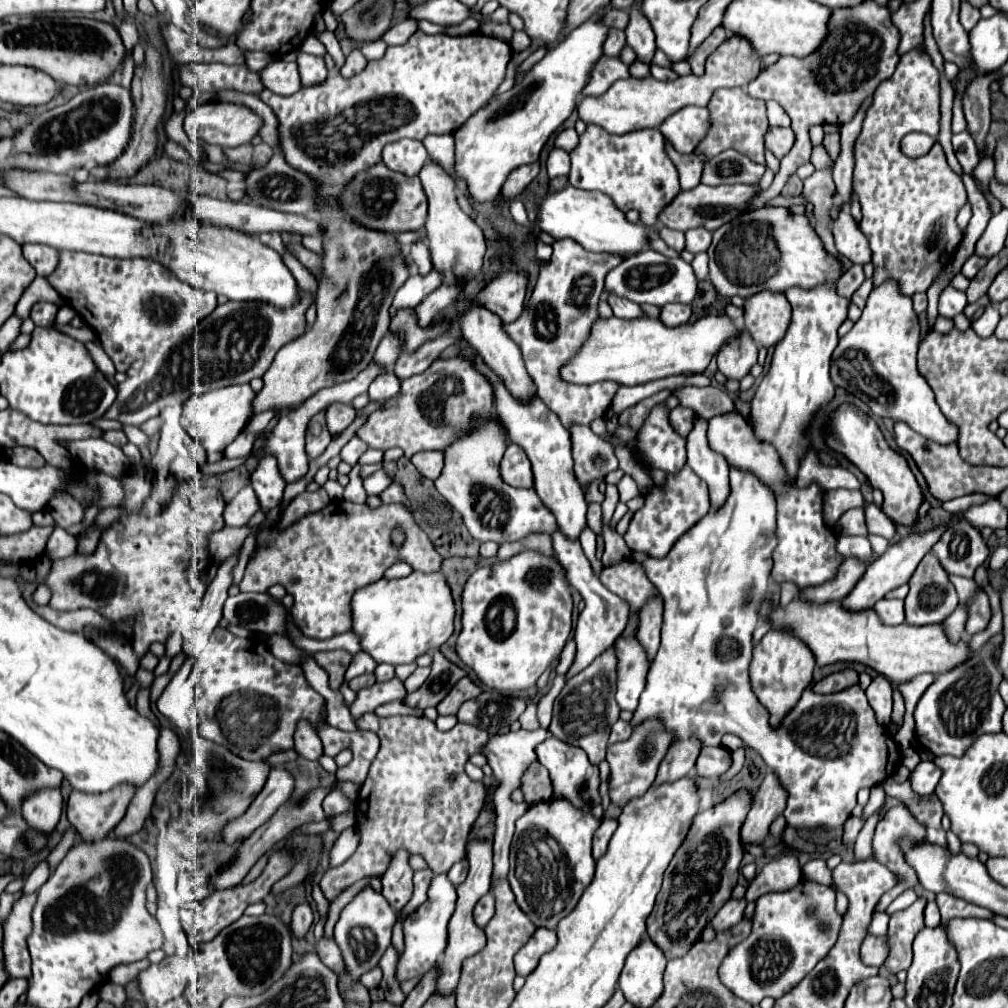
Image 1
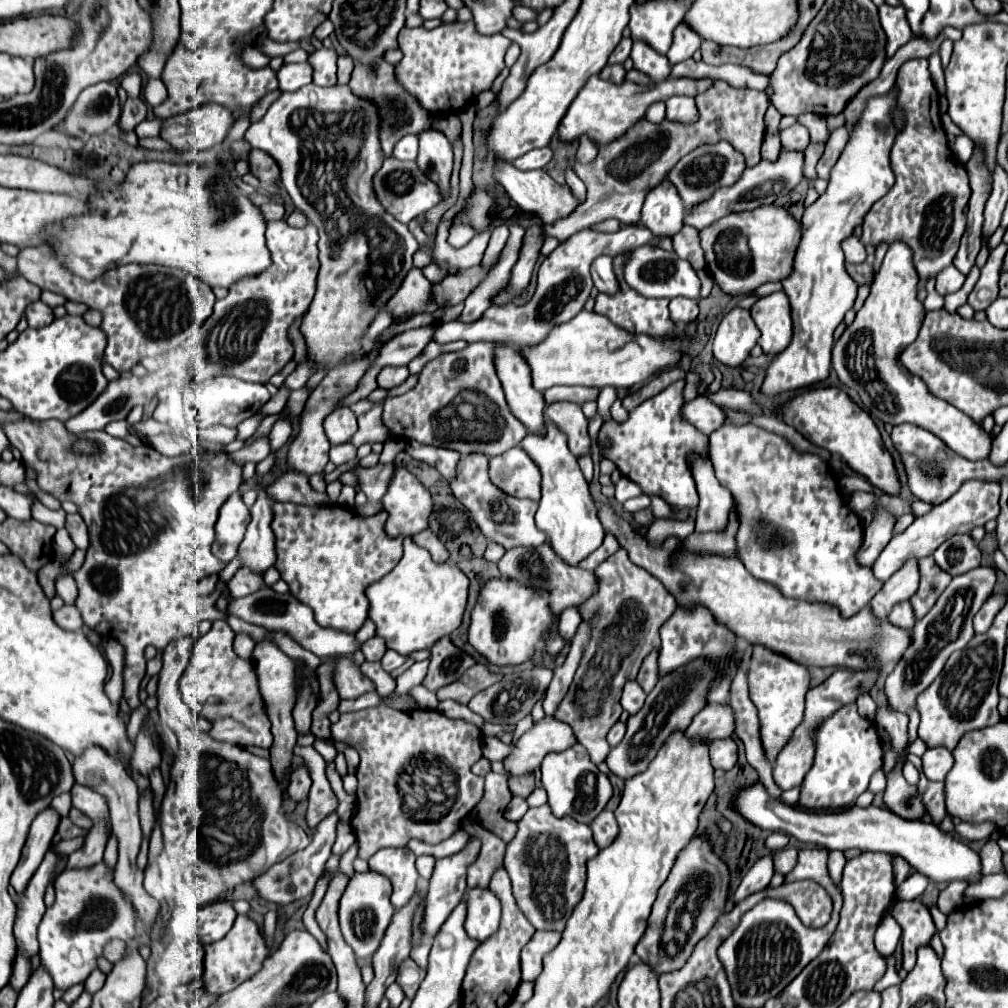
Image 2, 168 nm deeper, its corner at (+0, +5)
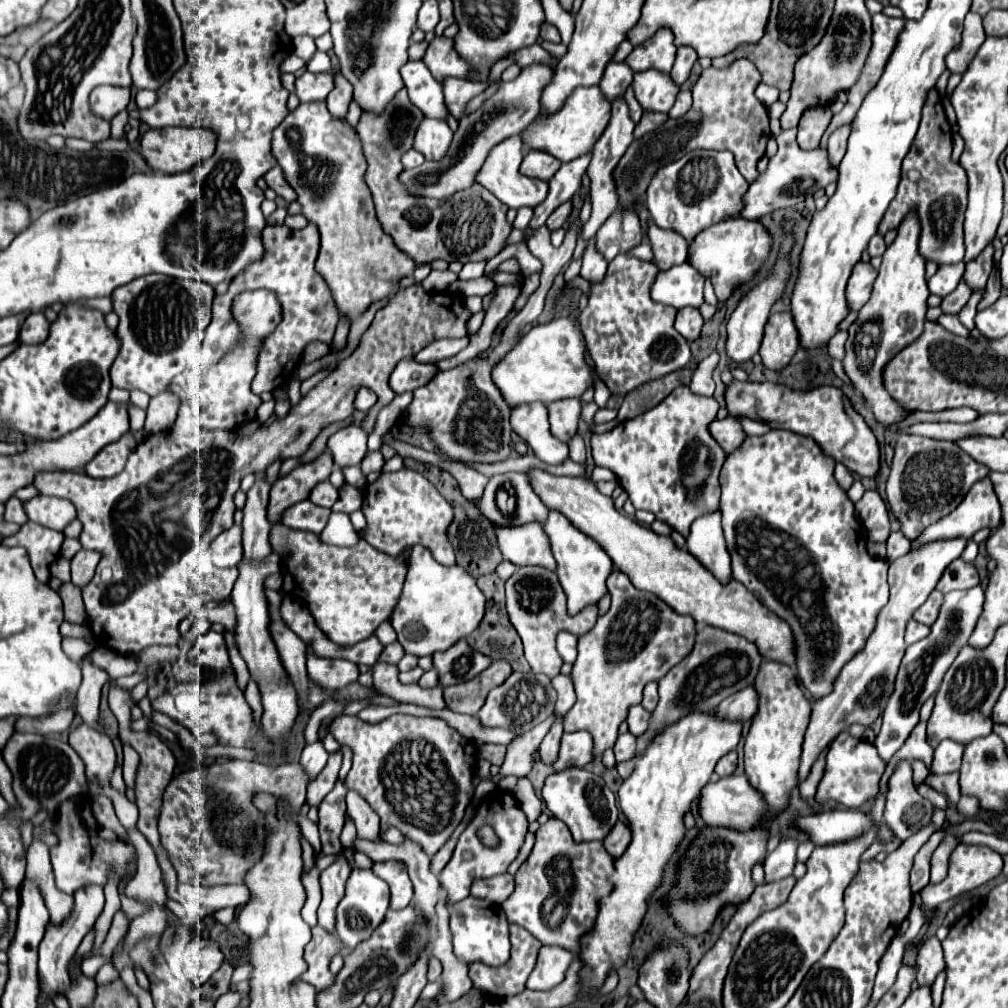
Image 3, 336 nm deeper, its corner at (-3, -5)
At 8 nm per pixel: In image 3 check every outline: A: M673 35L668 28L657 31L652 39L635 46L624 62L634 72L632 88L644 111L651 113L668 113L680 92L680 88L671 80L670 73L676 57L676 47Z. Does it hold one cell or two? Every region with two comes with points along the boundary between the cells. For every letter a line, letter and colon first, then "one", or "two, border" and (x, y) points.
A: two, border (634, 73), (652, 68), (669, 75)

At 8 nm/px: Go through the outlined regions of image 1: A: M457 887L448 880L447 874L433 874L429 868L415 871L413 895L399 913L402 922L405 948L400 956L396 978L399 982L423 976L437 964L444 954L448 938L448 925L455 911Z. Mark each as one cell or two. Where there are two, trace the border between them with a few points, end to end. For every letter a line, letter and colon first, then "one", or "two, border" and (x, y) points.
A: two, border (433, 874), (427, 888), (426, 899), (402, 923)

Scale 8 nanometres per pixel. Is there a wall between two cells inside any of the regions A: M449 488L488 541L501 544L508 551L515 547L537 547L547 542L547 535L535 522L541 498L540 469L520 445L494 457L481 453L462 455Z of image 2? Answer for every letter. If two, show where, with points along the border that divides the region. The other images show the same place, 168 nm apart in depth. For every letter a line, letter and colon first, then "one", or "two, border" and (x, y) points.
A: two, border (490, 457), (487, 473), (489, 479), (495, 485), (517, 497), (529, 497), (538, 501)

